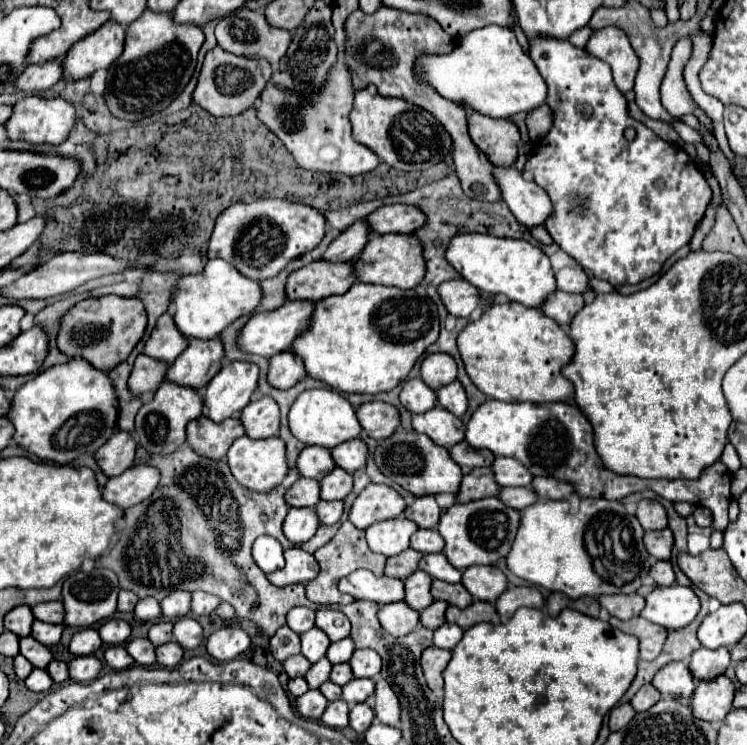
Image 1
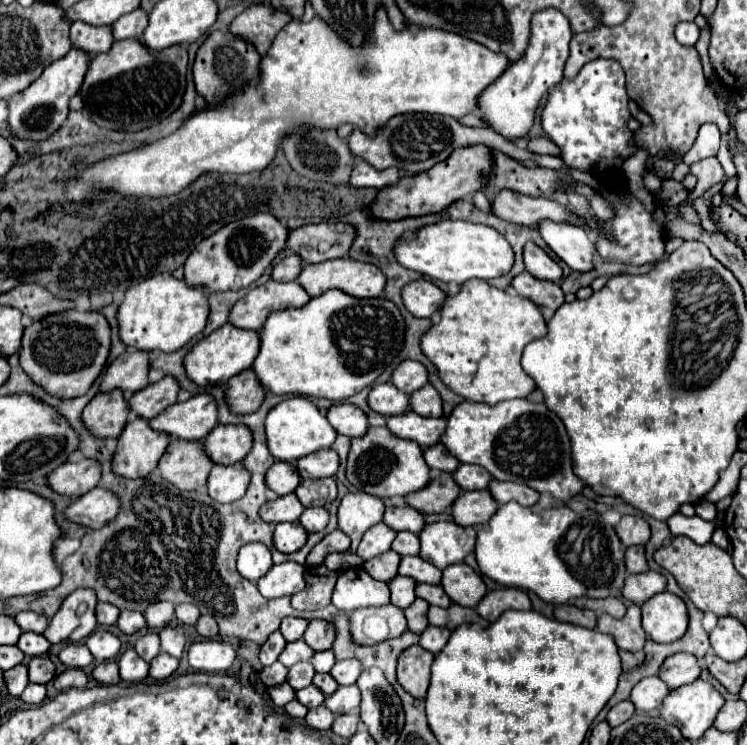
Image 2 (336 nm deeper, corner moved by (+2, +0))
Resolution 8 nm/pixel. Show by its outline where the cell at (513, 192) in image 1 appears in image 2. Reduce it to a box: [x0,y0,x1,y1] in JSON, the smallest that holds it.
[539,222,595,272]

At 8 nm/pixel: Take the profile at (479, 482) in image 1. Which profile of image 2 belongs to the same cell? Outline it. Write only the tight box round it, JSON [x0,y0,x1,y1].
[407,472,461,514]

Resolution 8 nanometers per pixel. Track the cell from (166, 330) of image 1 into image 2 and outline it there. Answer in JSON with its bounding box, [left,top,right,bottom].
[101,350,151,392]

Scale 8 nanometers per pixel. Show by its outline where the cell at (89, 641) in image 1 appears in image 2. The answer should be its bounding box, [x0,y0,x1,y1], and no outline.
[59,642,93,668]

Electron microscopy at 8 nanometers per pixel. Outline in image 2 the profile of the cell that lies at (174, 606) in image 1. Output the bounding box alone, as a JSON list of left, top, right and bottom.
[143,602,175,628]

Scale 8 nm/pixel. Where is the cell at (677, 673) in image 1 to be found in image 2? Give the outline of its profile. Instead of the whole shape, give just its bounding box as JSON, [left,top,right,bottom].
[629,676,671,712]

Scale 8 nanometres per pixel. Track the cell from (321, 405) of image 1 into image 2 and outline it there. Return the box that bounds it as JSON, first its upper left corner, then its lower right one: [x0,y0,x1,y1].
[265,396,337,462]

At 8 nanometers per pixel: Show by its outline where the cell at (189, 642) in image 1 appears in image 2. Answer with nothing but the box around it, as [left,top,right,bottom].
[159,626,187,658]

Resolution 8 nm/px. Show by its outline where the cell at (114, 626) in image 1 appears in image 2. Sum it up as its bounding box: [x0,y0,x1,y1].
[87,628,121,662]

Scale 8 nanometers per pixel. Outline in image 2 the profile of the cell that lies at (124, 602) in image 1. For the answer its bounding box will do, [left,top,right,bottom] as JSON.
[97,604,119,626]

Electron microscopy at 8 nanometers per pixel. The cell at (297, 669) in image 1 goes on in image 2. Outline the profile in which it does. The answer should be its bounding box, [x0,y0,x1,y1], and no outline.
[261,662,287,688]

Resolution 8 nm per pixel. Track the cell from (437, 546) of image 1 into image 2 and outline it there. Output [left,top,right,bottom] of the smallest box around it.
[391,532,419,556]

